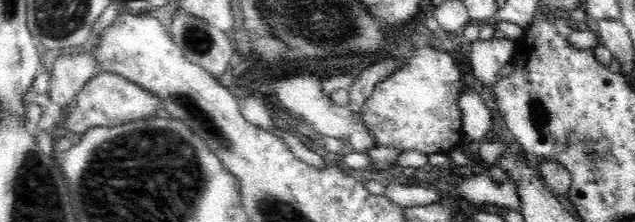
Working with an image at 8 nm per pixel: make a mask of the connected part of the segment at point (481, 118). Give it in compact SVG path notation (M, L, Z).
M466 88L458 98L463 132L472 142L485 141L492 127L492 114L474 89Z

